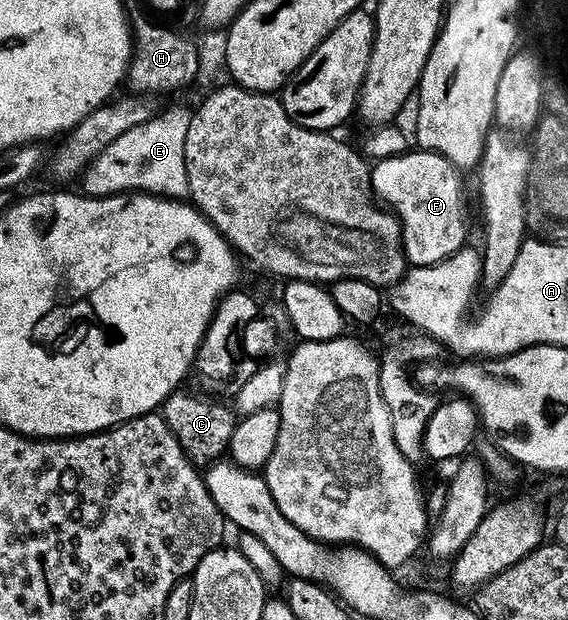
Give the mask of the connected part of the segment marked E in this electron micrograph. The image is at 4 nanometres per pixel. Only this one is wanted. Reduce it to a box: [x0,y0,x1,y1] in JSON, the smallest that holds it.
[80,107,192,200]

